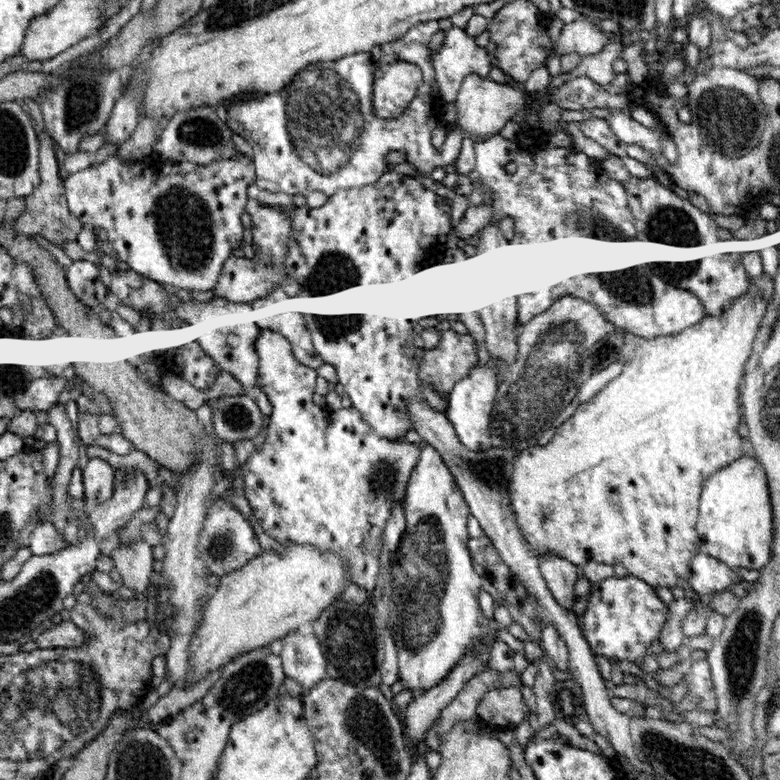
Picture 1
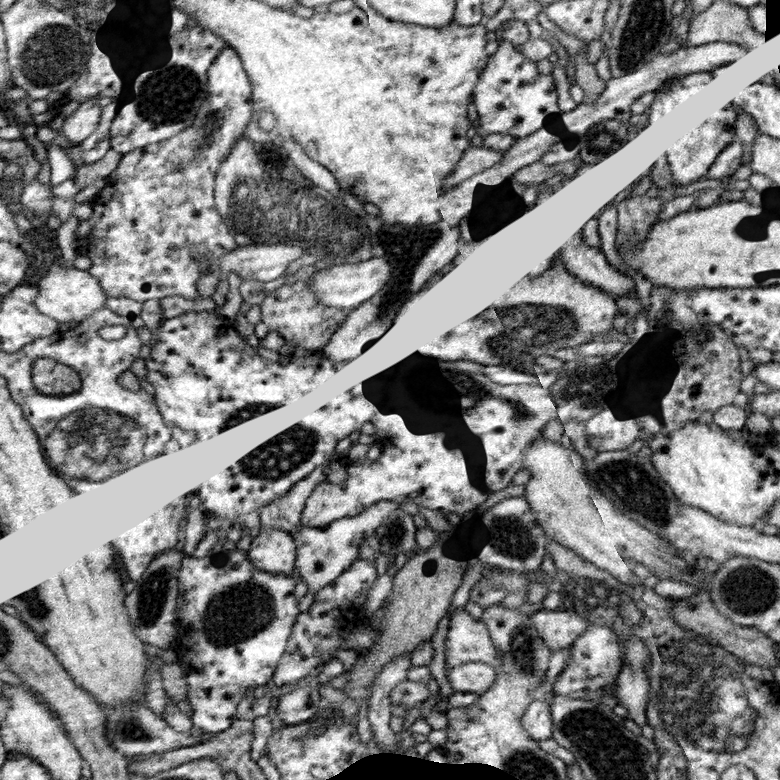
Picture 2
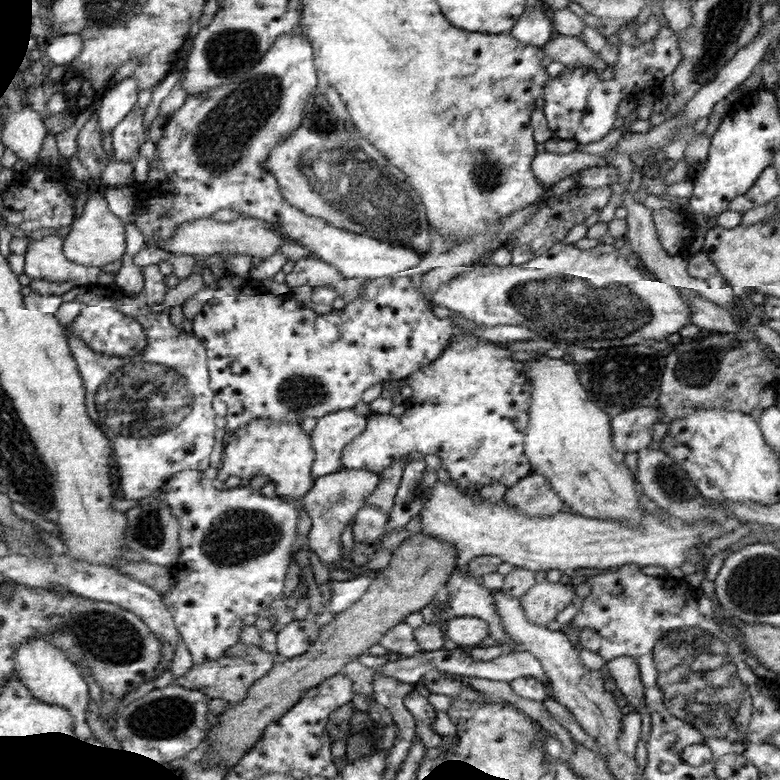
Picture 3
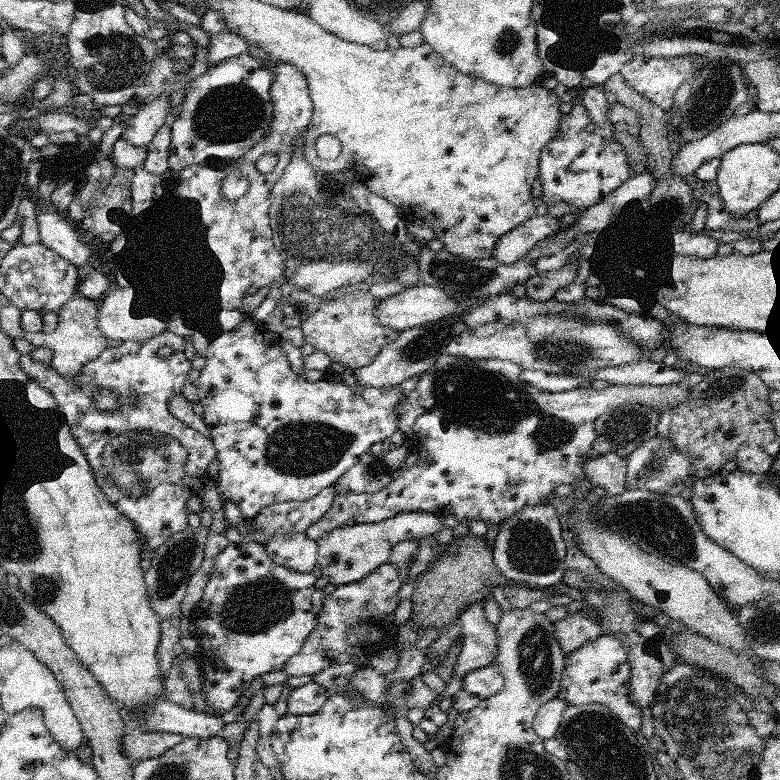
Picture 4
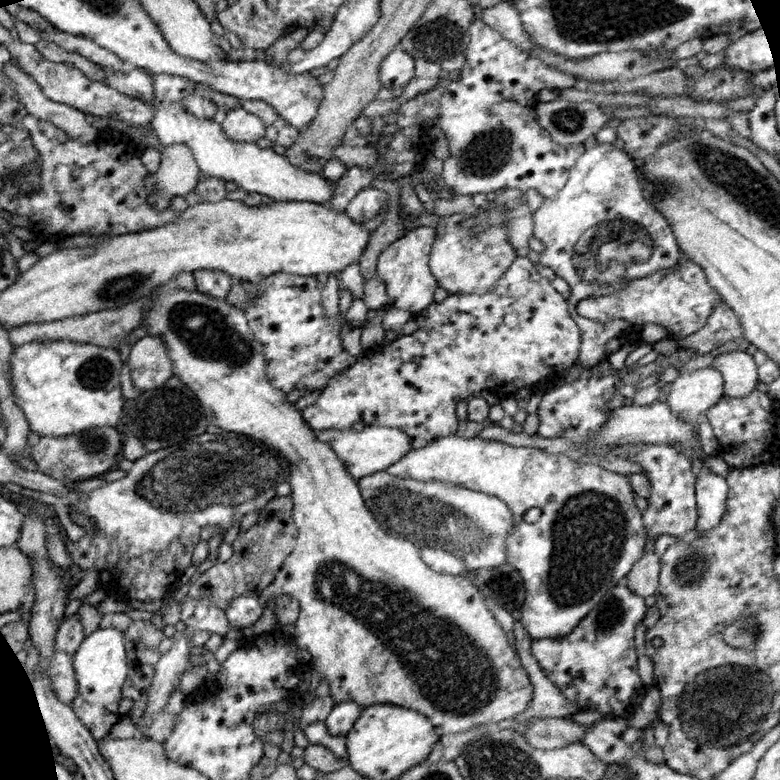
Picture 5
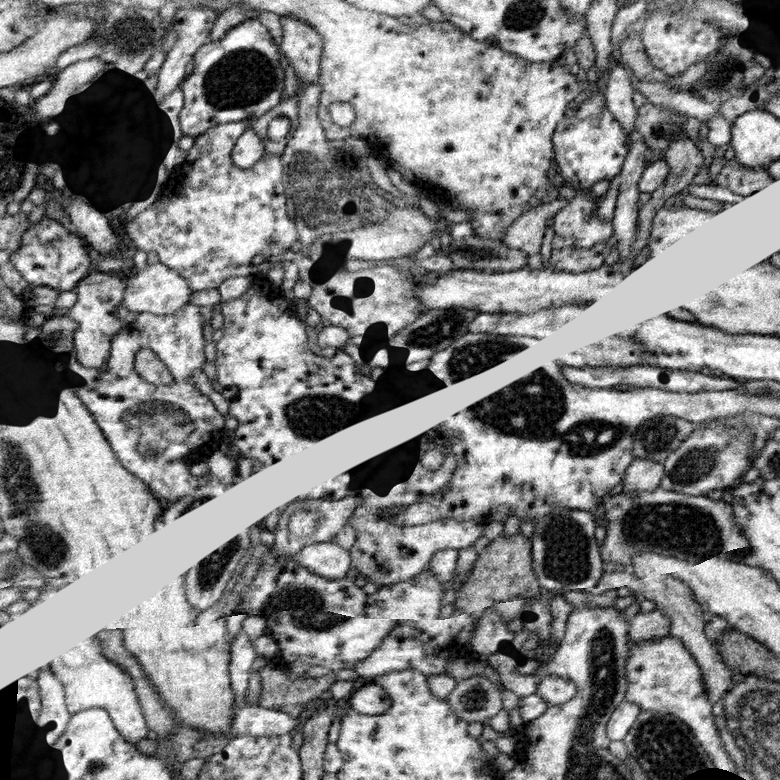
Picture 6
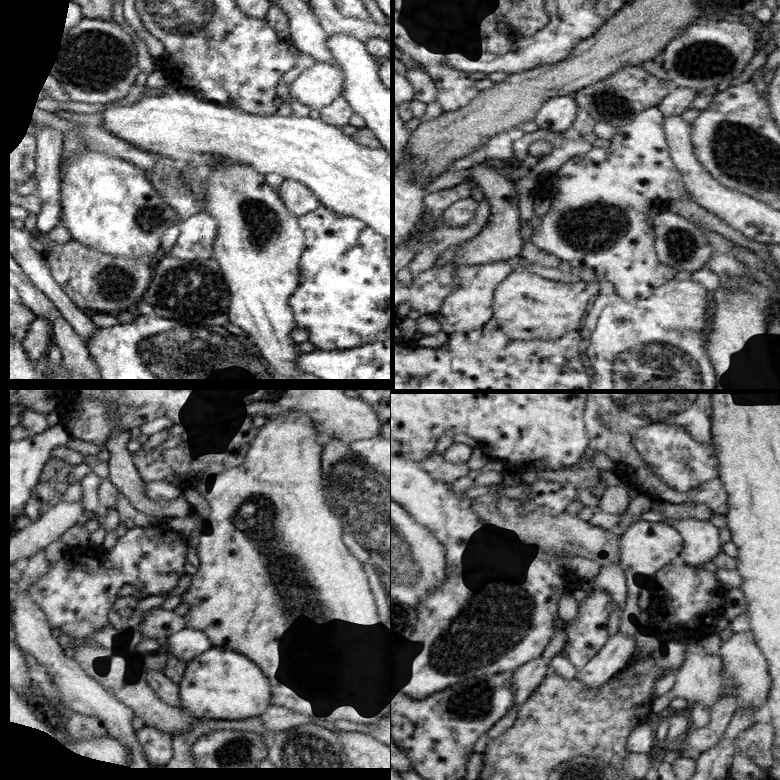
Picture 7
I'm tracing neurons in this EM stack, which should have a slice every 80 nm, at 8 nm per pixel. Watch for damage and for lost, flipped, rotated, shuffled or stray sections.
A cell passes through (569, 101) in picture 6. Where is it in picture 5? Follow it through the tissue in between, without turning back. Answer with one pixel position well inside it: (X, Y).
(381, 627)

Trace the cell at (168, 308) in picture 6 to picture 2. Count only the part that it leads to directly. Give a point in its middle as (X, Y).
(67, 294)

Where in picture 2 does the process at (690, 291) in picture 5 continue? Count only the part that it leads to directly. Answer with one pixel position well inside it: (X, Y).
(53, 378)

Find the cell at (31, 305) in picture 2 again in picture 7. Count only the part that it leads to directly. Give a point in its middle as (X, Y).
(701, 544)

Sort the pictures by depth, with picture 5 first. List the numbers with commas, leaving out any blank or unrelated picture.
5, 7, 3, 1, 2, 4, 6

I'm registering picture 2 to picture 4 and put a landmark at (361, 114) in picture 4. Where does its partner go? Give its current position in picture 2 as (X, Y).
(296, 84)

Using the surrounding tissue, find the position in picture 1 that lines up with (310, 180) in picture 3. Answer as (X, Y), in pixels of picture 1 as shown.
(549, 345)

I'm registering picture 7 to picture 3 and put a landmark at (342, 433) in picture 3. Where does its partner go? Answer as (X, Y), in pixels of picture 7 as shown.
(468, 305)

